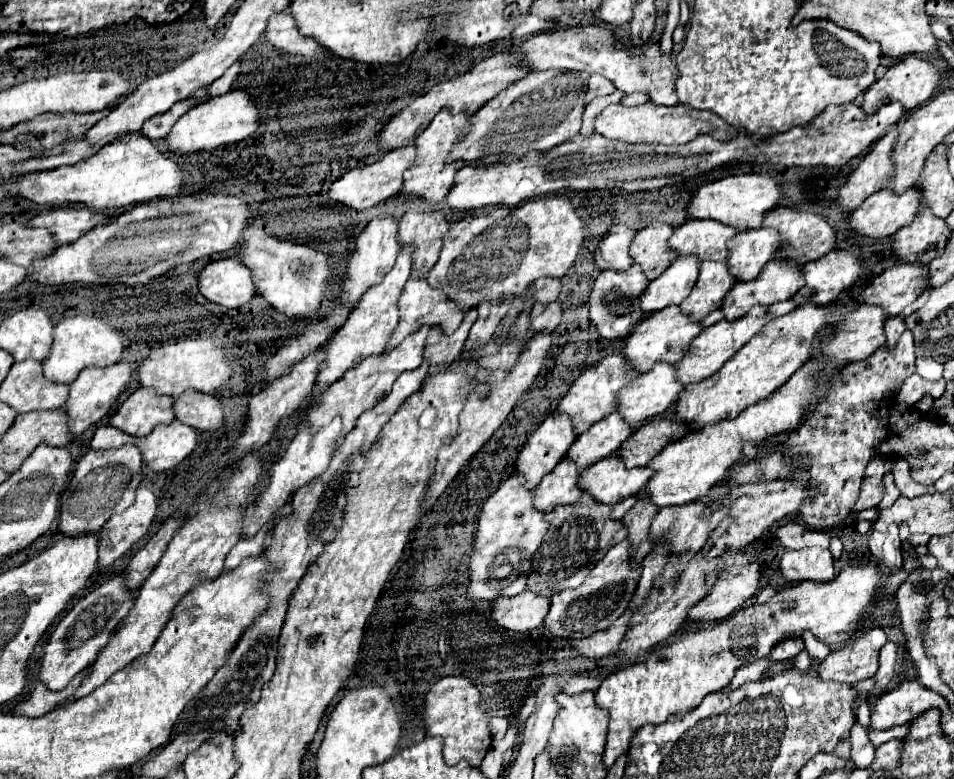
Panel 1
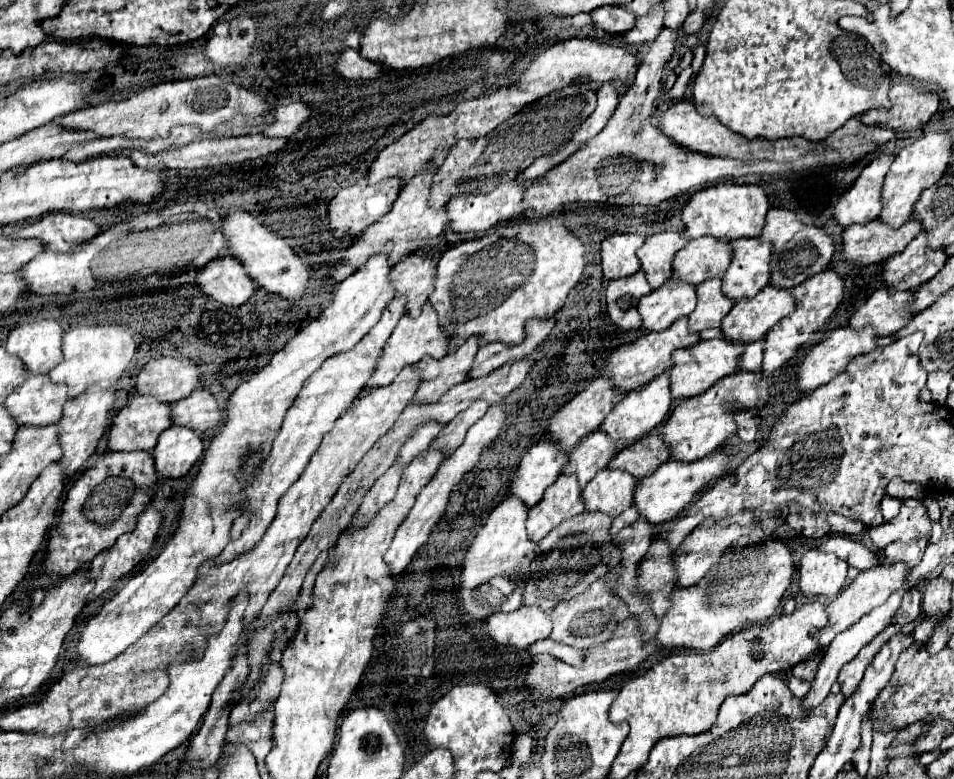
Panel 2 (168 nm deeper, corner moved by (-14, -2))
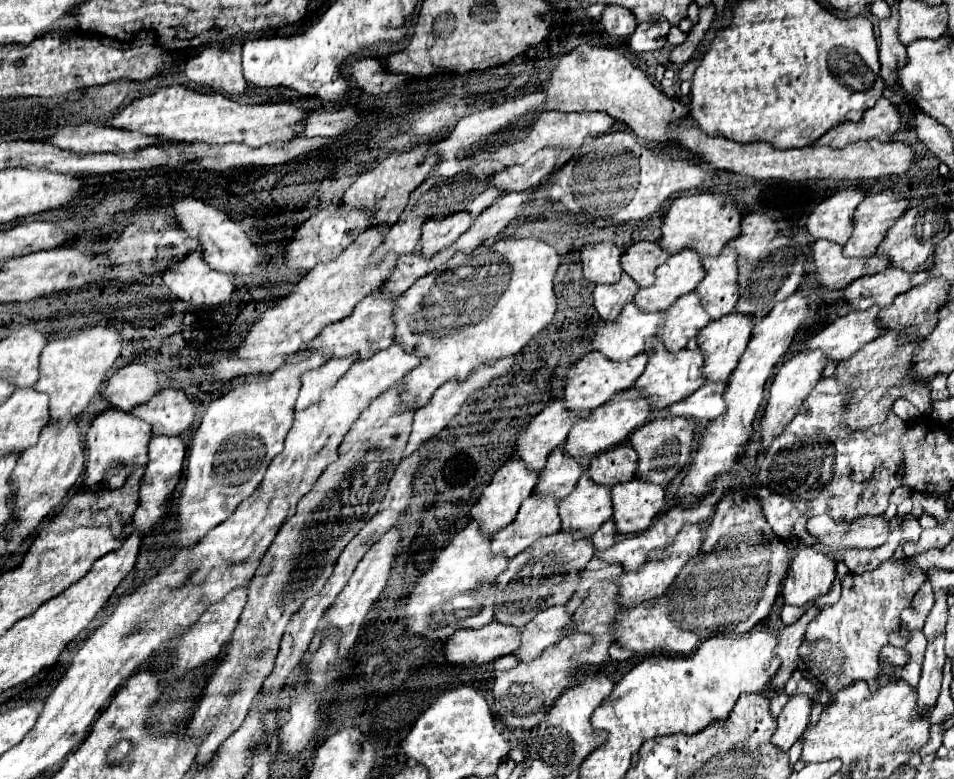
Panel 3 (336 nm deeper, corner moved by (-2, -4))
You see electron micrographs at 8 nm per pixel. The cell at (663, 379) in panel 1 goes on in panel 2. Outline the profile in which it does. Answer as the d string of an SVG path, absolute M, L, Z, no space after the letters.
M660 374L654 380L650 380L648 384L630 392L628 398L624 398L618 406L614 406L614 410L606 416L606 422L600 426L600 430L614 434L614 438L618 438L618 440L628 440L628 442L638 440L666 420L666 416L670 412L670 402L672 402L672 398L670 398L670 376Z

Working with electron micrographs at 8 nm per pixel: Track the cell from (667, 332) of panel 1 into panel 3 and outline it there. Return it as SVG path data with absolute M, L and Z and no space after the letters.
M600 352L584 354L568 370L566 384L564 384L564 402L566 402L566 408L576 410L576 412L590 412L590 410L602 406L606 400L610 400L610 396L614 396L616 392L632 388L636 378L644 372L648 358L650 358L650 352L642 352L642 354L638 354L638 356L630 358L630 360L624 360L624 362L606 360Z

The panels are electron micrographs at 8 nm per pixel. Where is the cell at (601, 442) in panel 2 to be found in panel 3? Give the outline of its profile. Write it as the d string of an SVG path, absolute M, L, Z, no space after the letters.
M556 448L554 452L550 452L548 462L546 462L544 470L540 472L534 492L552 494L558 500L562 500L576 488L580 474L582 474L582 466L580 466L578 458L566 456L560 448Z

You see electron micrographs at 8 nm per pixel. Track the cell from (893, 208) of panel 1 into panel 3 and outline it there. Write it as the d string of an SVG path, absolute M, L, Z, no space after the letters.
M816 240L812 244L812 258L816 264L818 286L828 290L842 290L850 282L868 274L884 272L890 266L890 260L878 254L866 260L850 260L842 256L838 244L830 244L828 240Z

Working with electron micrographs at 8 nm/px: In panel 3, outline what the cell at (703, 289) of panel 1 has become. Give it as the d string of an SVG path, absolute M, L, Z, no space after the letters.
M690 292L676 300L672 308L664 312L664 320L658 326L658 338L662 340L664 348L670 352L684 350L688 340L692 340L706 324L710 316L702 308L698 294Z

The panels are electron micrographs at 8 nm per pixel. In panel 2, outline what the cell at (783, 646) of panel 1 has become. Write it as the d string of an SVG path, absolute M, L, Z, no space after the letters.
M816 654L814 658L806 658L802 662L798 662L794 668L792 668L792 674L798 676L798 678L806 678L806 680L814 680L816 672L818 672L818 666L822 662L822 656Z

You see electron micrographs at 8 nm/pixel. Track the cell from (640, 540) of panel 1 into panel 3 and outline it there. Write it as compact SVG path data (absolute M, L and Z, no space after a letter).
M596 556L580 570L580 584L576 586L572 598L568 600L566 604L566 612L572 614L580 604L582 600L588 596L588 590L594 582L600 582L600 580L614 580L614 576L620 576L620 572L624 572L622 568L614 566L614 564L606 564L602 560L598 560Z

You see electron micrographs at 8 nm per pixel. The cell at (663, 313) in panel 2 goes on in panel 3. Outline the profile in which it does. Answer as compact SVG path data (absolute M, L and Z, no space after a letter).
M634 302L622 308L618 320L600 326L592 336L592 350L608 360L628 360L644 350L644 342L656 336L662 314L644 314Z

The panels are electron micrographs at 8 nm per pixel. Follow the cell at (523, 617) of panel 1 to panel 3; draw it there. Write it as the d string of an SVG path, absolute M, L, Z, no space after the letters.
M496 620L488 622L486 626L478 628L478 630L470 630L470 628L464 628L464 630L456 630L448 642L444 644L444 656L450 664L454 666L460 666L460 664L484 664L484 662L492 662L492 660L498 660L506 654L512 654L516 648L518 648L518 628L514 626L504 626Z

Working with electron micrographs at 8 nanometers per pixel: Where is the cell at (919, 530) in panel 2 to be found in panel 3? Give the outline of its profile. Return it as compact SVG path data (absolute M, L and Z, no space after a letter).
M814 516L806 522L806 532L836 550L876 548L886 542L888 526L882 516L864 516L852 524L836 524L828 516Z

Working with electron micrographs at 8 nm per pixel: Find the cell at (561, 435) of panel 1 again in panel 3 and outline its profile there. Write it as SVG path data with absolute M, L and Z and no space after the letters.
M522 460L506 462L506 464L494 474L492 482L484 488L482 496L478 498L478 502L476 502L476 504L472 506L472 510L470 510L470 518L480 524L482 536L490 538L492 534L496 534L498 530L502 530L504 526L508 526L508 524L514 520L520 504L532 494L536 480L538 480L538 472L530 472L530 470L522 464Z

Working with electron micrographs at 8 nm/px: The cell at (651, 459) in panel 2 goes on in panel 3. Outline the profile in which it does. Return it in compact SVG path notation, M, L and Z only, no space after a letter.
M616 446L616 448L610 448L610 452L602 452L602 454L594 456L588 472L596 484L614 486L614 484L618 484L614 480L620 480L620 482L632 480L636 464L638 464L638 456L636 456L634 448Z

